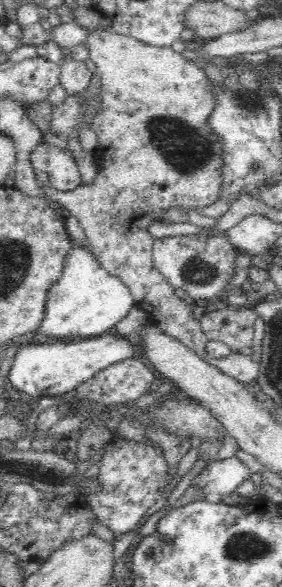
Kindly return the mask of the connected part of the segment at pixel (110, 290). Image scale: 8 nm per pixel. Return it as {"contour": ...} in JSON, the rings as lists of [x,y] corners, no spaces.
{"contour":[[[73,250],[70,266],[66,268],[49,294],[48,310],[40,332],[66,339],[69,336],[98,337],[113,332],[115,326],[137,306],[133,291],[116,274],[110,274],[99,264],[90,250]]]}

